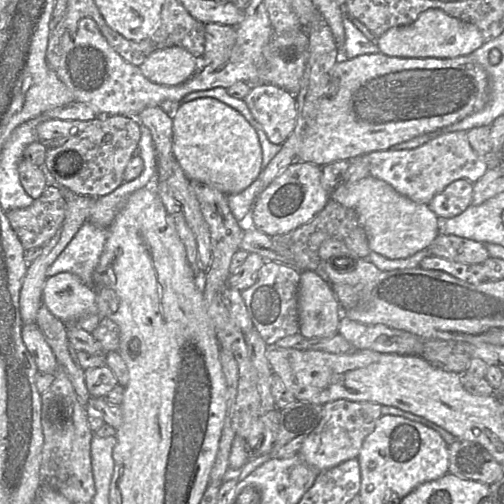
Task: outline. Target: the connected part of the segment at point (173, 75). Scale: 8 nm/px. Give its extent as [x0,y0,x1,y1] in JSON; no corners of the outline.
[139,46,197,86]

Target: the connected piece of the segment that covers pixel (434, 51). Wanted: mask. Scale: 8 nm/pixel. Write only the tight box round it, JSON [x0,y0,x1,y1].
[377,8,485,58]

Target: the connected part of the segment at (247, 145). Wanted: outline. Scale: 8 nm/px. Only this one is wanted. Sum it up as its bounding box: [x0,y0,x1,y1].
[172,98,263,195]

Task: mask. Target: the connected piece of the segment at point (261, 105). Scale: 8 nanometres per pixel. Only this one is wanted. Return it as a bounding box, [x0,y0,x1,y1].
[244,84,296,145]

